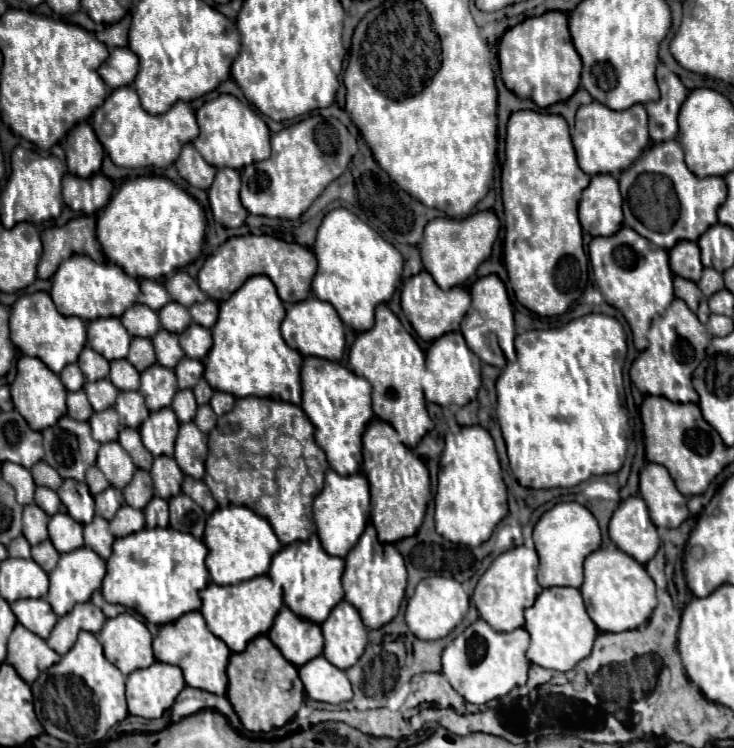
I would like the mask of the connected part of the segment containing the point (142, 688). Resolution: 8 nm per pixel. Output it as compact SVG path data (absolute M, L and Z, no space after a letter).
M154 662L144 670L134 670L126 678L128 712L140 718L160 718L186 686L182 670L164 662Z

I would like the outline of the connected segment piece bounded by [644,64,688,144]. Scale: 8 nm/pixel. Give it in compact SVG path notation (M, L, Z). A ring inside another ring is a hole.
M658 64L656 80L660 86L660 100L644 104L648 112L648 130L652 142L660 144L674 140L678 134L678 110L688 96L688 90L682 86L678 76L670 72L664 64Z

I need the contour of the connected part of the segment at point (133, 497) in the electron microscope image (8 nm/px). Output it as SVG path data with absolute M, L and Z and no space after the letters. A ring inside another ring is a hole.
M136 470L132 482L122 492L124 492L124 498L126 498L128 506L132 506L136 510L142 510L154 498L154 488L152 488L150 474L146 470Z

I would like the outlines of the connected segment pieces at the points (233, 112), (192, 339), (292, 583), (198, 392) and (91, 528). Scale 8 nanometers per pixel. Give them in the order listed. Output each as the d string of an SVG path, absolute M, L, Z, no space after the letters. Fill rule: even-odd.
M220 94L216 100L206 102L198 112L196 112L198 128L200 134L192 142L194 148L210 162L214 168L234 168L242 170L252 162L266 160L270 156L270 130L264 124L264 120L250 110L246 104L242 104L236 96L230 94Z
M190 324L180 334L180 346L188 358L202 360L210 350L210 330L198 324Z
M316 534L310 536L308 542L292 542L290 546L284 546L270 564L268 576L274 584L280 584L284 590L284 604L294 610L300 618L306 618L308 622L322 624L330 610L344 598L342 590L342 572L344 572L344 560L334 558L326 554L320 546L320 540Z
M204 378L198 382L198 386L194 386L194 396L196 396L198 404L208 404L212 394L214 394L214 390L210 388L210 384Z
M96 516L94 522L84 526L84 546L94 550L100 558L108 560L112 554L112 544L114 544L114 534L108 528L108 522L102 516Z

